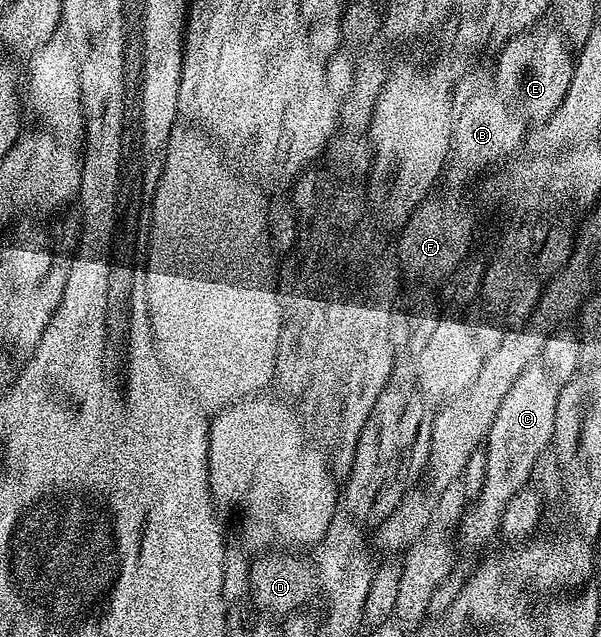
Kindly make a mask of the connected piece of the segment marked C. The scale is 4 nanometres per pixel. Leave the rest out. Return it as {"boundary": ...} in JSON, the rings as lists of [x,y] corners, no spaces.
{"boundary":[[[536,362],[525,366],[521,370],[517,382],[513,382],[509,394],[505,394],[505,402],[501,402],[501,410],[497,410],[497,418],[493,418],[493,426],[489,430],[485,441],[485,451],[487,454],[487,481],[481,490],[481,494],[470,501],[471,512],[463,516],[463,521],[459,524],[459,536],[471,548],[479,548],[482,544],[487,544],[491,539],[499,536],[499,523],[501,514],[505,510],[505,502],[517,494],[517,490],[528,487],[533,470],[533,462],[542,452],[551,448],[553,438],[553,418],[557,414],[557,398],[559,397],[560,385],[555,383],[555,379],[543,369],[542,363]]]}

